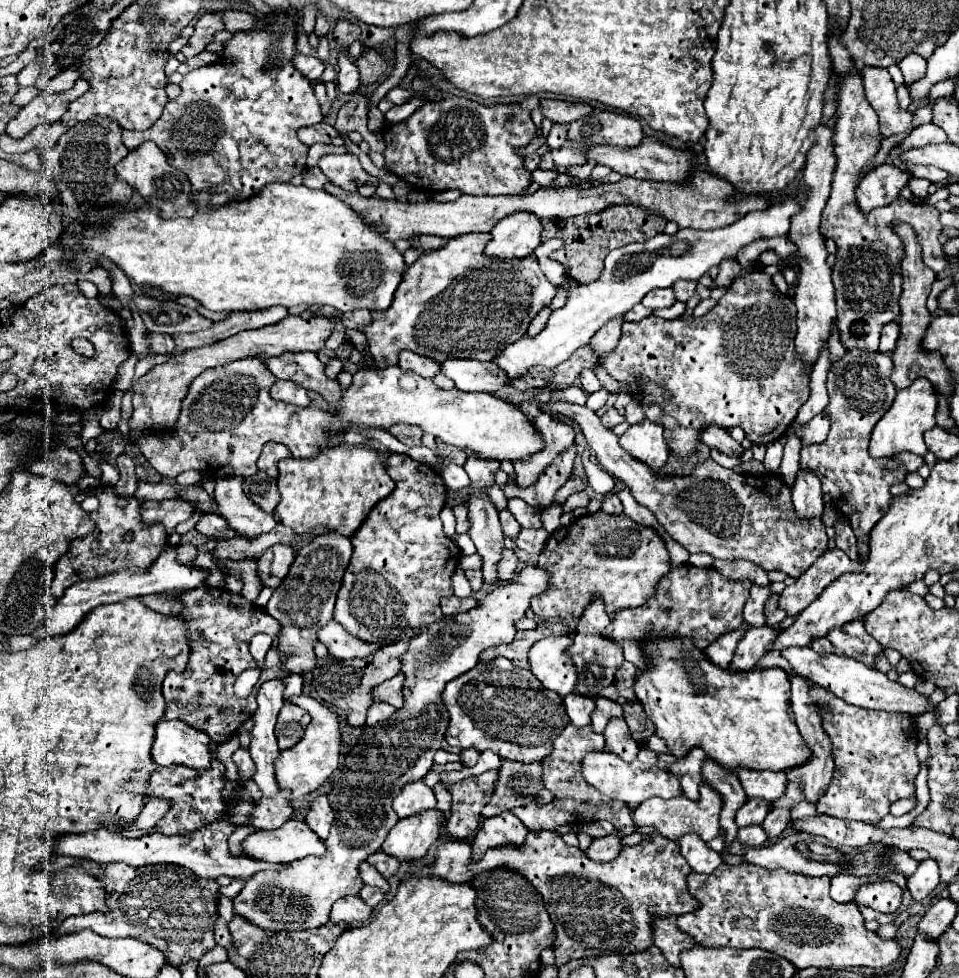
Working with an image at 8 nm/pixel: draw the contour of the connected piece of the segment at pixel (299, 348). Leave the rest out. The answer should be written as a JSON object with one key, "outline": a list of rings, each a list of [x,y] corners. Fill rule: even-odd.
{"outline":[[[286,317],[284,321],[276,325],[268,325],[254,331],[240,331],[232,337],[226,337],[222,341],[216,341],[212,345],[204,345],[198,349],[186,349],[172,353],[170,349],[164,351],[168,355],[168,361],[162,365],[152,367],[136,385],[134,385],[134,411],[130,421],[130,437],[136,431],[144,429],[158,429],[158,427],[172,427],[176,423],[176,417],[180,413],[180,403],[184,399],[184,393],[188,391],[190,381],[200,375],[204,369],[224,365],[236,359],[254,357],[256,353],[264,353],[268,357],[282,355],[282,353],[302,353],[302,351],[320,351],[330,337],[332,321],[326,317]]]}

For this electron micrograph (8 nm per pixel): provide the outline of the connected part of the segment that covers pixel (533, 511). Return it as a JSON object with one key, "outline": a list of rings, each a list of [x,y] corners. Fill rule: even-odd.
{"outline":[[[508,499],[508,509],[512,511],[512,515],[518,519],[523,528],[540,529],[542,519],[540,519],[540,509],[538,507],[530,507],[526,501],[522,499]]]}

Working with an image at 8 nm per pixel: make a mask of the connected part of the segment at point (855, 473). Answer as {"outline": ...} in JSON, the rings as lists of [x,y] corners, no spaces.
{"outline":[[[848,349],[842,359],[834,361],[826,379],[830,401],[824,413],[832,423],[828,439],[810,447],[802,447],[800,451],[800,467],[812,469],[818,475],[822,481],[822,493],[830,495],[836,507],[850,519],[862,559],[866,559],[870,553],[870,531],[890,509],[890,487],[894,483],[902,483],[908,473],[904,465],[886,469],[886,463],[894,457],[876,459],[868,453],[870,433],[886,409],[892,405],[896,395],[896,387],[890,379],[892,369],[892,357],[882,351]]]}

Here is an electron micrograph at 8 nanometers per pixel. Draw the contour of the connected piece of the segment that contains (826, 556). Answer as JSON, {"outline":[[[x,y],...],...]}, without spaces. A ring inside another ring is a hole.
{"outline":[[[828,549],[816,559],[816,563],[806,573],[802,573],[794,581],[792,587],[788,585],[780,593],[778,605],[788,615],[798,615],[824,591],[824,587],[830,581],[834,581],[842,573],[858,573],[858,571],[864,571],[862,559],[854,561],[854,559],[848,559],[848,555],[842,553],[842,549]]]}

